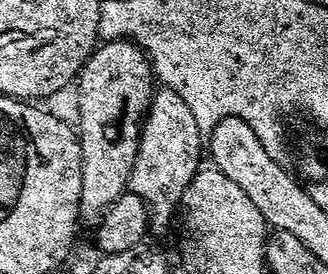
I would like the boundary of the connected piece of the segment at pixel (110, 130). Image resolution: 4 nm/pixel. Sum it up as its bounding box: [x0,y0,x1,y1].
[74,40,154,217]

